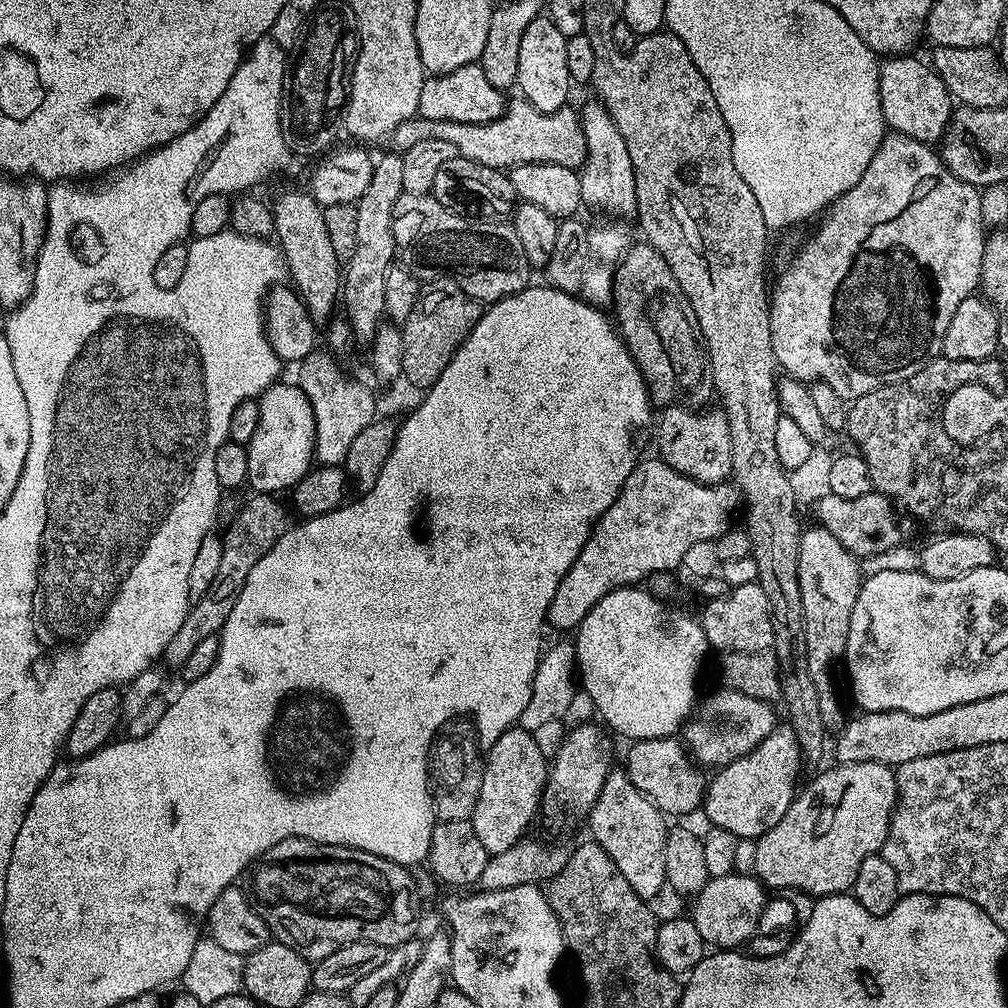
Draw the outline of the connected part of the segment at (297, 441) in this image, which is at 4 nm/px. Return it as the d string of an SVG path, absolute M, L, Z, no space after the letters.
M273 386L264 391L262 411L257 423L256 435L250 438L246 445L248 450L248 482L247 487L256 494L287 493L290 486L297 484L306 470L314 464L314 445L316 442L316 427L312 421L312 407L304 397L304 391L299 386L280 388Z

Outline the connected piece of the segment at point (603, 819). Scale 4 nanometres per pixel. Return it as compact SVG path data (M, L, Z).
M614 770L602 782L602 790L594 802L594 806L588 811L586 823L590 831L591 839L595 840L610 858L614 858L614 866L622 870L622 878L630 882L634 894L638 894L645 902L665 891L666 888L666 862L664 851L666 850L666 838L669 825L664 825L665 813L634 782L630 782L627 771Z

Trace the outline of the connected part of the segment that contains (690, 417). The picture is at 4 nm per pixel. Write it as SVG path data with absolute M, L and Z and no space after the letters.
M668 406L659 413L654 428L654 444L660 447L659 459L665 460L678 474L686 474L703 484L722 484L732 475L732 435L723 407L703 410Z

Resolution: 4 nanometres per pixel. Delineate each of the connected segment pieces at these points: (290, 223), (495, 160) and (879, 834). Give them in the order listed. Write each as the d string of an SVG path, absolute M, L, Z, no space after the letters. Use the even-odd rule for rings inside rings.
M288 188L272 209L272 231L278 241L281 257L286 265L287 275L304 302L304 309L318 326L324 326L333 319L332 311L337 311L338 297L342 292L342 264L336 259L334 246L330 243L330 230L326 230L324 209L316 203L311 191L299 192Z
M523 98L505 107L504 113L488 124L462 124L460 122L442 122L441 120L422 120L413 118L402 122L393 130L390 143L397 153L403 154L418 142L441 140L450 142L457 153L482 166L501 170L511 170L523 164L553 164L567 168L581 169L588 156L588 143L579 115L571 112L571 107L559 108L557 112L543 112Z
M878 762L836 764L831 767L816 772L810 779L812 781L799 789L790 810L782 814L782 822L766 830L756 840L755 875L769 889L802 890L814 898L847 893L858 878L858 866L862 866L867 856L875 856L883 849L892 811L896 808L895 771L889 765Z

